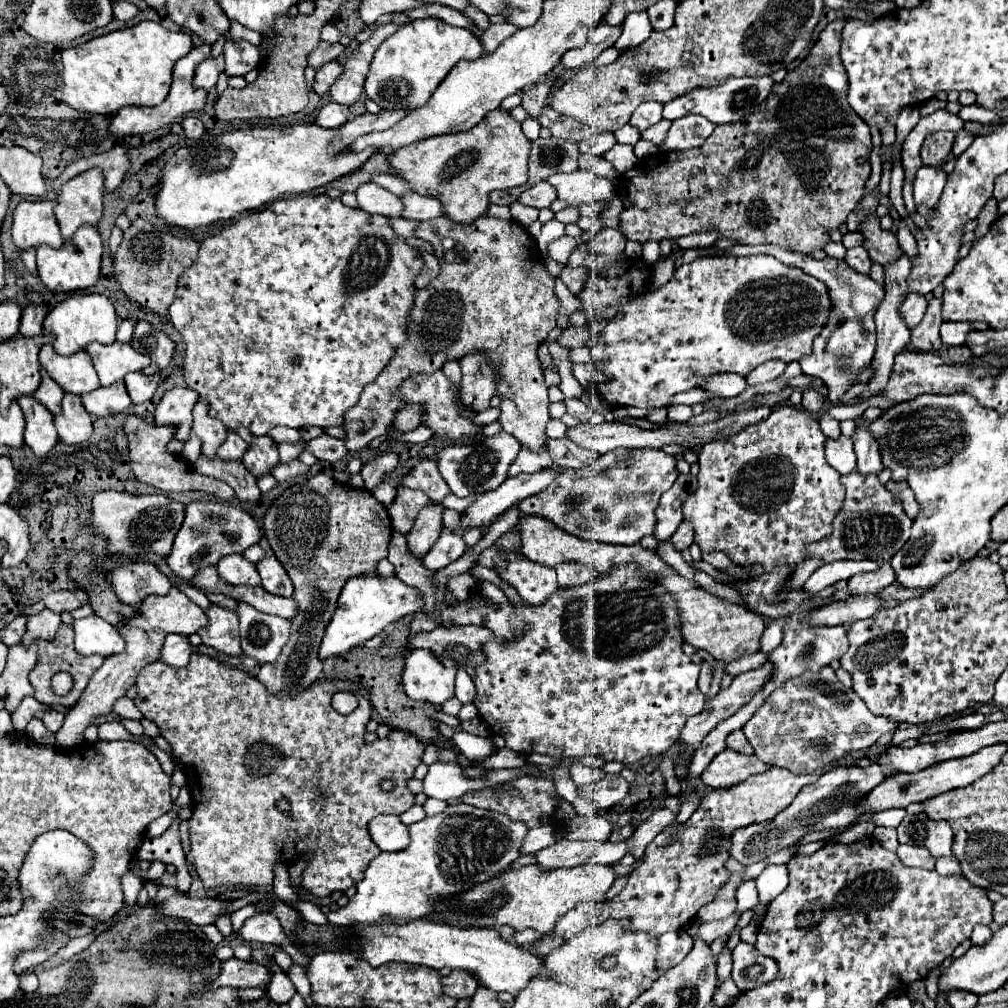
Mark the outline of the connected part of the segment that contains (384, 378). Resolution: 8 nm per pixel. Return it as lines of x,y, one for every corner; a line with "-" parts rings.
439,216
435,220
419,222
415,236
433,246
433,254
439,260
441,272
435,280
429,282
427,288
415,292
411,322
407,324
407,342
399,346
379,378
361,392
359,402
351,410
347,410
343,424
345,448
349,452
357,452
365,448
373,438
385,434
391,428
395,414
401,410
399,398
395,398
395,390
399,390
399,382
403,382
407,374
431,374
431,370
443,368
447,360
461,360
471,352
479,352
485,356
485,362
495,366
495,372
499,374
499,386
495,394
501,398
501,428
513,434
523,446
531,450
541,450
543,442
547,440
545,424
549,420
549,400
543,372
539,370
537,362
537,346
555,328
559,300
553,292
555,278
543,268
535,244
521,226
491,216
481,216
469,226
455,224
447,216

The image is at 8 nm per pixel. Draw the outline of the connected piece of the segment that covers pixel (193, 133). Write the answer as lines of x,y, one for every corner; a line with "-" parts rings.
183,118
181,126
183,126
185,138
189,138
189,140
197,140
205,132
205,126
203,126
201,120
187,120
187,118

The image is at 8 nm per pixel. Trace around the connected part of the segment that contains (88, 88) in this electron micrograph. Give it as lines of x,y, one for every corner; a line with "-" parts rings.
143,20
131,28
115,30
105,36
93,38
81,46
61,52
63,62
63,102
83,112
101,112
103,116
113,116
123,106
157,106
161,104
171,88
171,72
179,58
183,58
193,48
191,36
187,32
169,32
153,20

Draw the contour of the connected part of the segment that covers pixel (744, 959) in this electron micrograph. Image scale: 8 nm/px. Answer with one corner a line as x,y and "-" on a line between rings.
739,942
731,954
733,958
733,982
741,992
759,988
777,976
777,962
759,954
751,944

